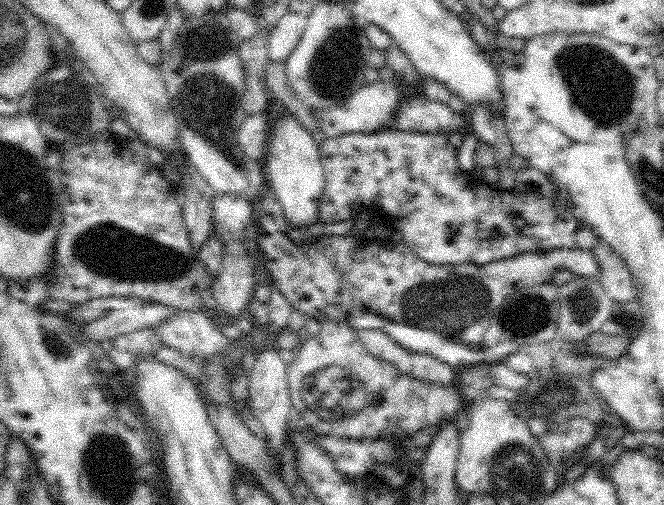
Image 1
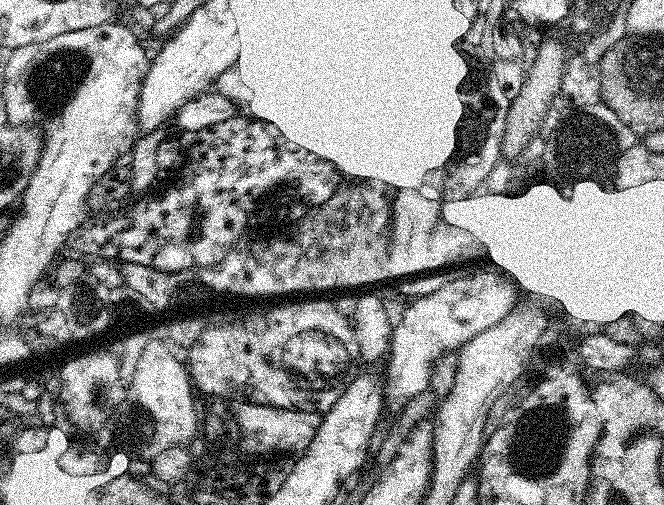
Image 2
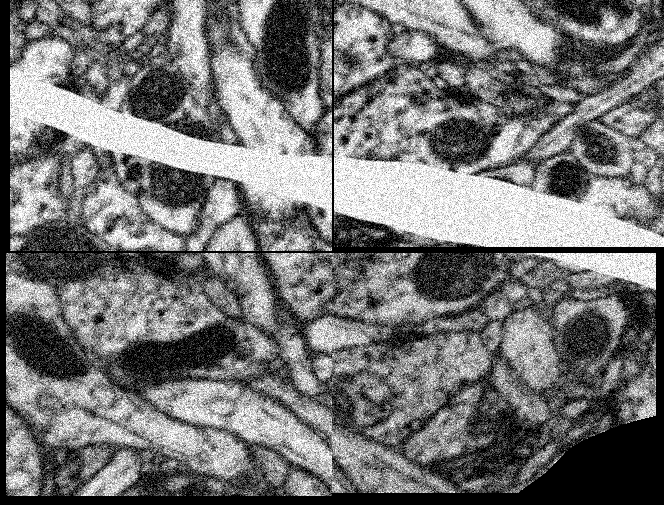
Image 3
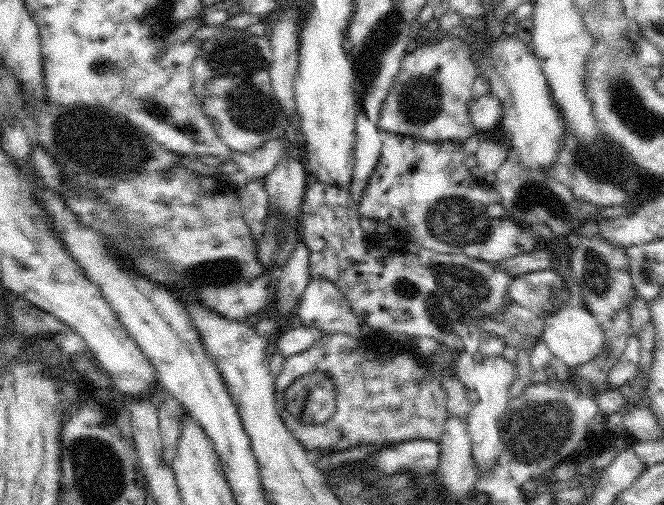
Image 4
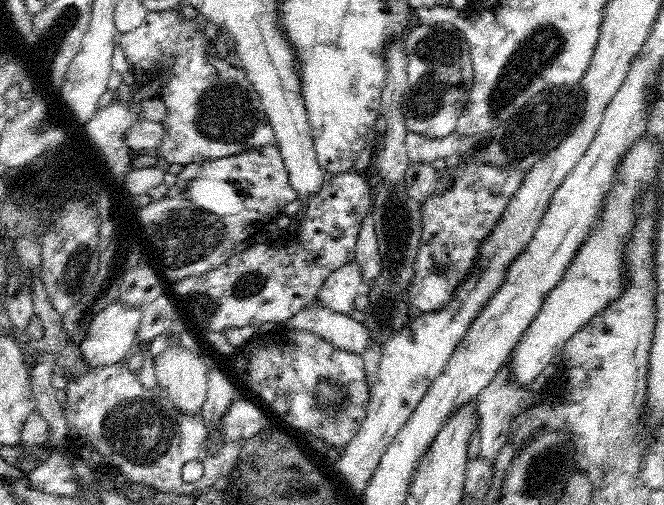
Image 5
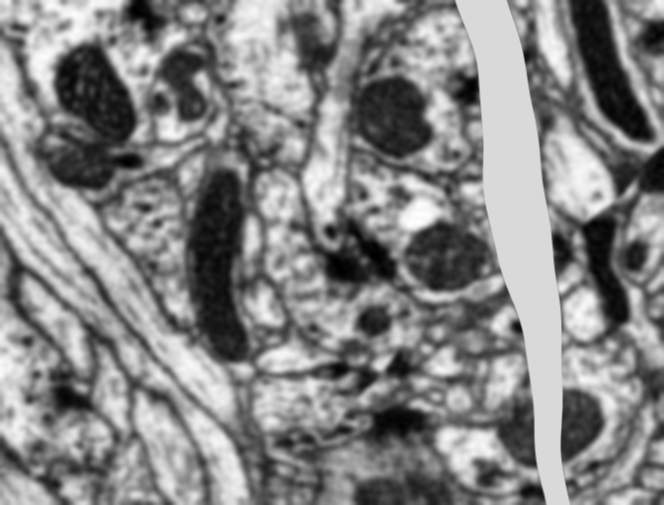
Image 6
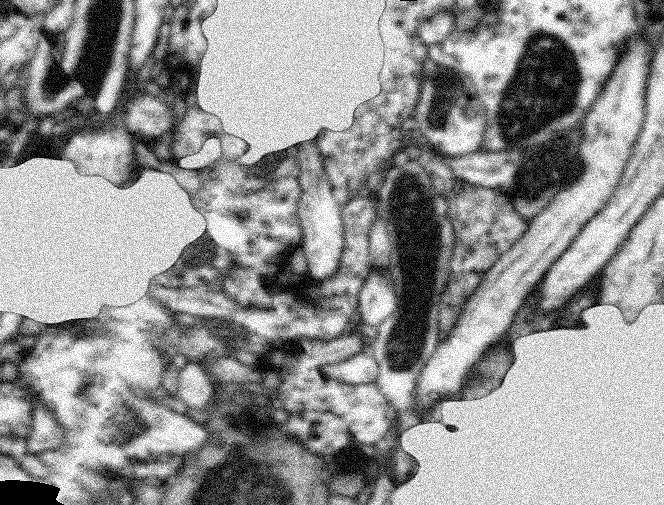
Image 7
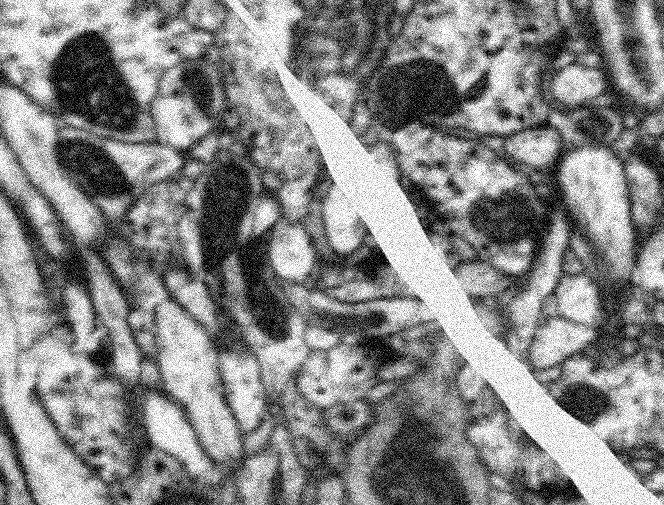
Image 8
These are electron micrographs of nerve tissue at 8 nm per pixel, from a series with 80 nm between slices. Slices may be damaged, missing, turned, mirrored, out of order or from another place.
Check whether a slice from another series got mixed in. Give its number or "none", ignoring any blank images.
none

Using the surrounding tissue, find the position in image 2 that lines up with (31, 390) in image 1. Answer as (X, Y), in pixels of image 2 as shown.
(643, 402)

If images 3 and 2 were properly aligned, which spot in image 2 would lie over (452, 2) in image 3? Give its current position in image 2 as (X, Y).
(137, 96)

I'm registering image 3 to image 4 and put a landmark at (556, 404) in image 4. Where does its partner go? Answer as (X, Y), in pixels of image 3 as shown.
(591, 305)

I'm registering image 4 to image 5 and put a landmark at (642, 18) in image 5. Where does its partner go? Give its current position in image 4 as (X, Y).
(4, 44)

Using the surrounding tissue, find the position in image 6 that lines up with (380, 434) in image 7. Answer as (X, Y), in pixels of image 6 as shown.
(264, 422)

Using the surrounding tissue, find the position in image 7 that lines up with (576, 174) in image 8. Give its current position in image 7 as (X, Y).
(108, 172)

